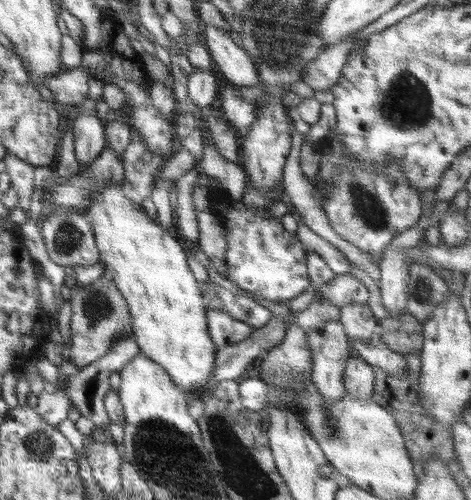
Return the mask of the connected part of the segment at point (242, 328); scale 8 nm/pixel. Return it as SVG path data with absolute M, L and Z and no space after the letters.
M206 305L205 319L207 319L207 331L209 339L214 341L215 351L236 344L253 335L255 329L241 321L235 320L224 310L218 311Z

